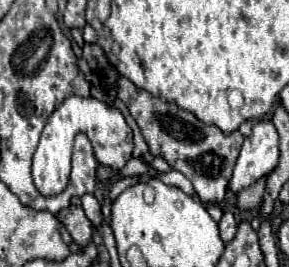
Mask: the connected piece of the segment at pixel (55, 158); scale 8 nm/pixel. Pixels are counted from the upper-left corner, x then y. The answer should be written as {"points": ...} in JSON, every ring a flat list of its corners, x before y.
{"points":[[67,97,67,101,63,101,63,105,49,117,33,157,33,181,41,195,53,197,67,187,71,172,72,141,78,132,85,133,95,145,95,157,103,167,119,171,131,159,133,133,119,109,95,97]]}

